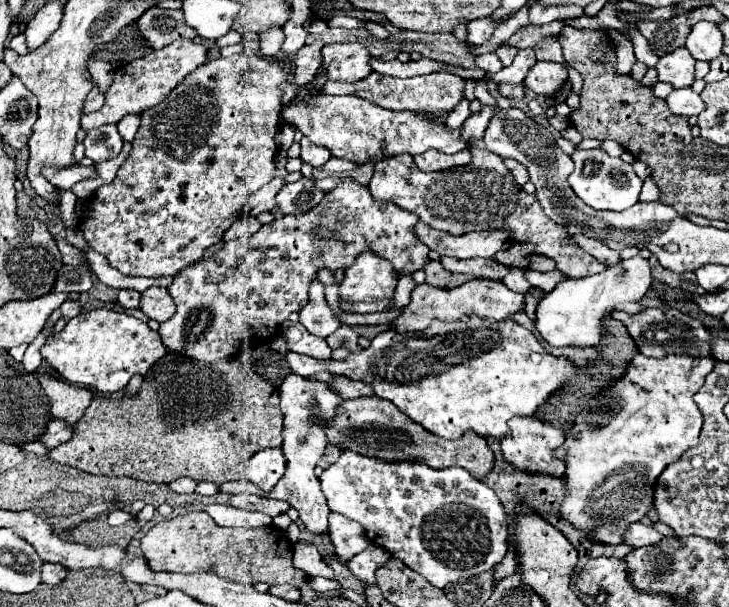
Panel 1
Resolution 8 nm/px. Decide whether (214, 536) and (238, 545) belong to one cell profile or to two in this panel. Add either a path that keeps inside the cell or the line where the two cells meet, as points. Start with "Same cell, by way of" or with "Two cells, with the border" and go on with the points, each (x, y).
Same cell, by way of (223, 548)

